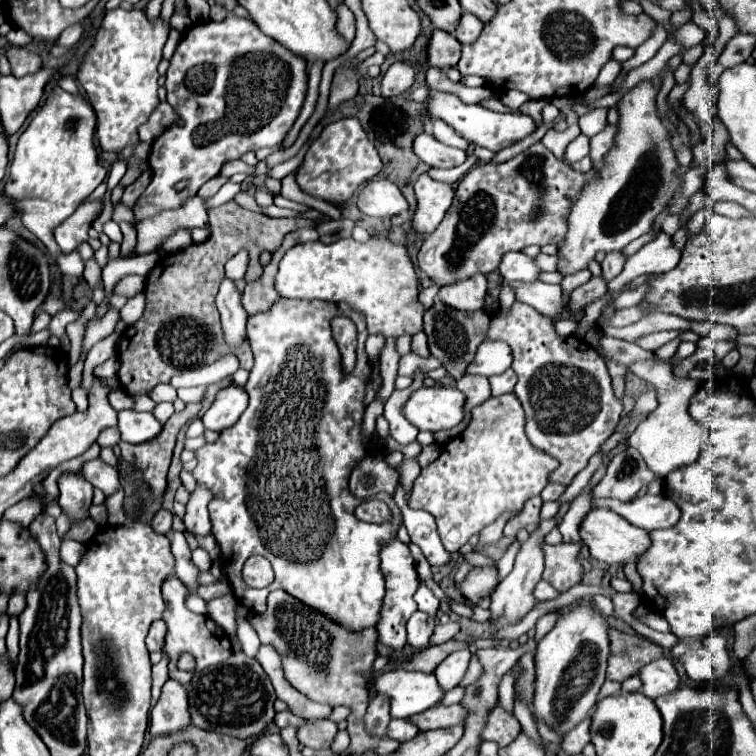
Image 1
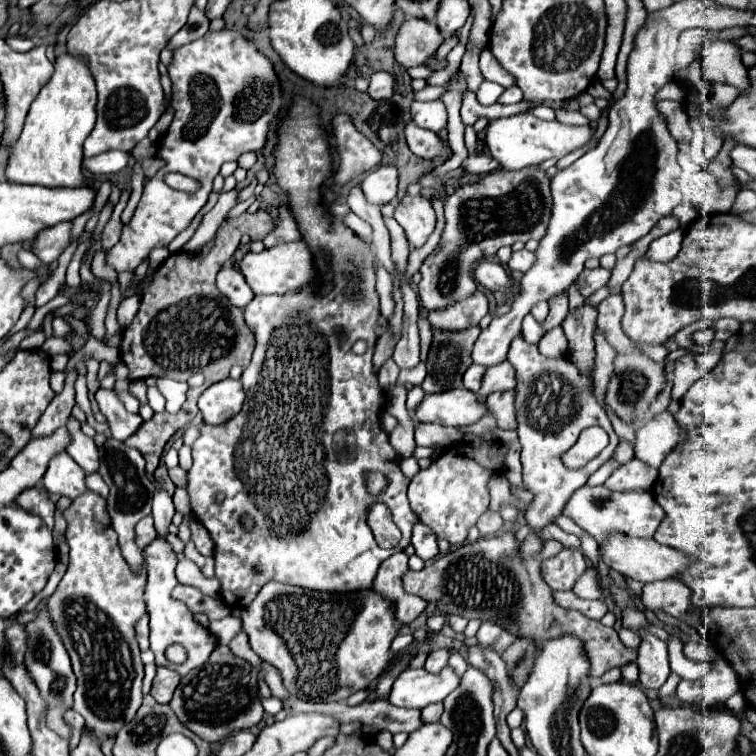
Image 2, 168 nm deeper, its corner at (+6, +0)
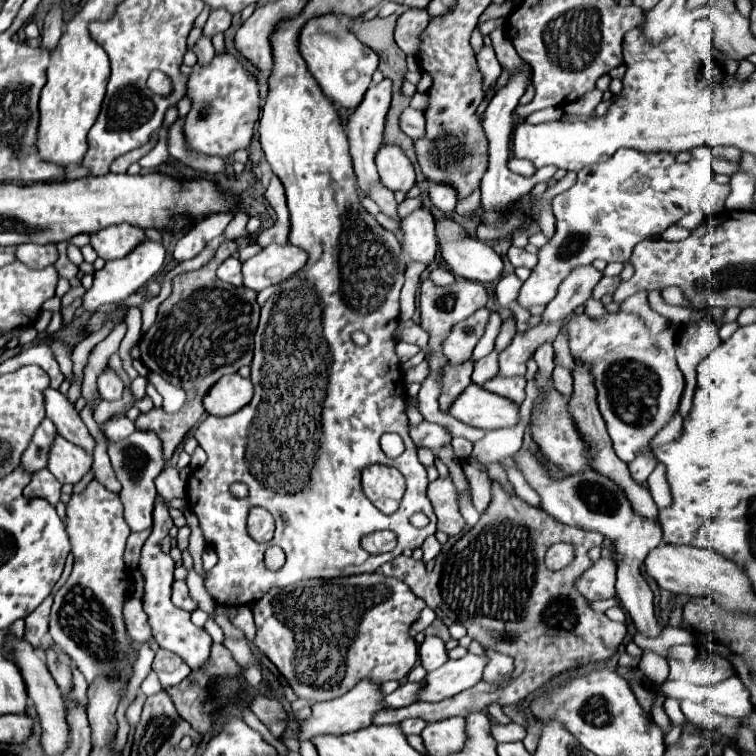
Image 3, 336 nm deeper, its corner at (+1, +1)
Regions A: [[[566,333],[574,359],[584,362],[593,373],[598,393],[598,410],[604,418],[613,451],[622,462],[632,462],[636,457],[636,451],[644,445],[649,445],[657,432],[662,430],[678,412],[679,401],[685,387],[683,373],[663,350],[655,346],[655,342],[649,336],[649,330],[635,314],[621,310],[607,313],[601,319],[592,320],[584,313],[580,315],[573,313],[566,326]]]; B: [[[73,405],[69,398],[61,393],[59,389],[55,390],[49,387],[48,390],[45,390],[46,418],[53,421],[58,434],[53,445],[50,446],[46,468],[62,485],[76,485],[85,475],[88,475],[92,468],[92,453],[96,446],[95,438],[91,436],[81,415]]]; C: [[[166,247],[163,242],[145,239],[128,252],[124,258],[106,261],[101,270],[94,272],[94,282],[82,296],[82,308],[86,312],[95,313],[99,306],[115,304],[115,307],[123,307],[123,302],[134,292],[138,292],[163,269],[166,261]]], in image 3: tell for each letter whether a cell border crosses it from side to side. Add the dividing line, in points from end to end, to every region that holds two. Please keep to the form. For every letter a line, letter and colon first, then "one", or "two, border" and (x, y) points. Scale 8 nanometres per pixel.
A: one
B: two, border (58, 435), (75, 444), (91, 454)
C: one

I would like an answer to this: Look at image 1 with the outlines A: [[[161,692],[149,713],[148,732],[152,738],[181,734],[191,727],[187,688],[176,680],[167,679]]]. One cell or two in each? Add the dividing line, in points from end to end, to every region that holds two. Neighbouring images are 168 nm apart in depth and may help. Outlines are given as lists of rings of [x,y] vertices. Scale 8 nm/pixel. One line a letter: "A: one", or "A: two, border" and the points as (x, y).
A: one

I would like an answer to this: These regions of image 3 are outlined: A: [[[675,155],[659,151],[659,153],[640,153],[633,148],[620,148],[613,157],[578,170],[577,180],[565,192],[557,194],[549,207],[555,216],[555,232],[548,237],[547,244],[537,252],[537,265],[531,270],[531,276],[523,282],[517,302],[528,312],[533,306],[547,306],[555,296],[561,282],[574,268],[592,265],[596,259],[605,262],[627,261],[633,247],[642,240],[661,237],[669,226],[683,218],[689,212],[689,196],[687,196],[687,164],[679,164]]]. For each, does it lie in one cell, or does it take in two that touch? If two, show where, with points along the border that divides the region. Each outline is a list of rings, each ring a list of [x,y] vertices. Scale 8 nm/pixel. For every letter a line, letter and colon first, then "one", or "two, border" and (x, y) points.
A: one

